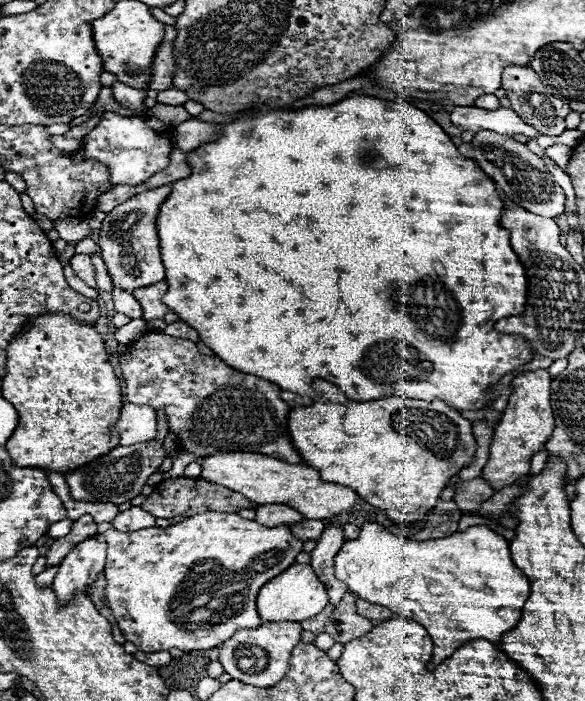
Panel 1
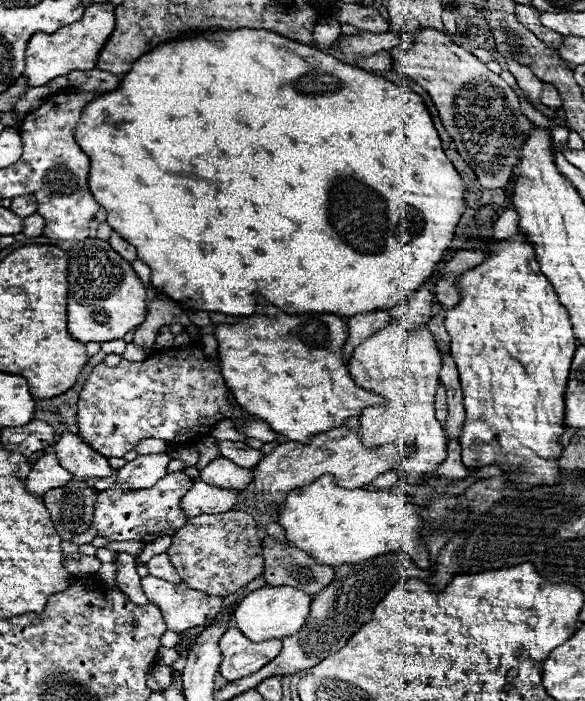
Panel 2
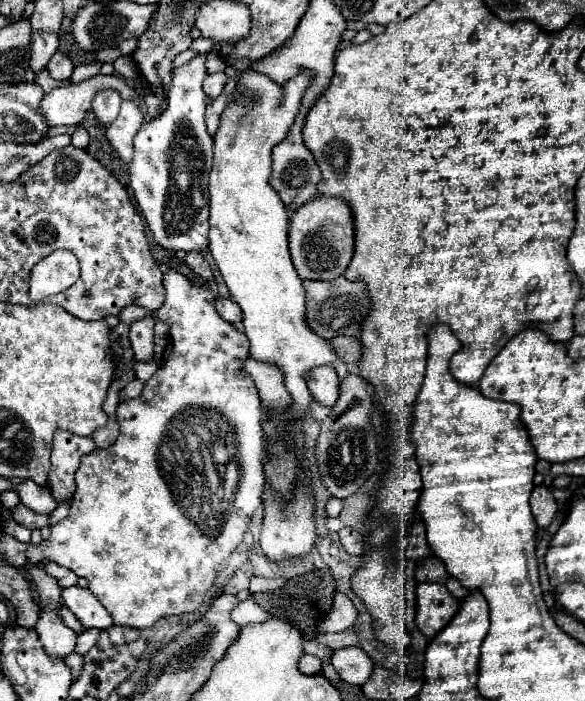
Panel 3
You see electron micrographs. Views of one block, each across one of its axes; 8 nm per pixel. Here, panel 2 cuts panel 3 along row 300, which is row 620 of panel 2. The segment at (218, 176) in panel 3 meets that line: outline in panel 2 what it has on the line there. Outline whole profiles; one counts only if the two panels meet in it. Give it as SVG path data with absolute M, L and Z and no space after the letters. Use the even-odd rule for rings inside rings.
M264 586L260 590L250 592L236 608L234 612L234 620L236 626L240 628L240 632L254 640L254 642L264 642L264 640L272 640L272 638L286 638L286 636L294 636L306 622L308 614L310 614L310 602L312 596L308 596L306 592L292 588L292 586Z

